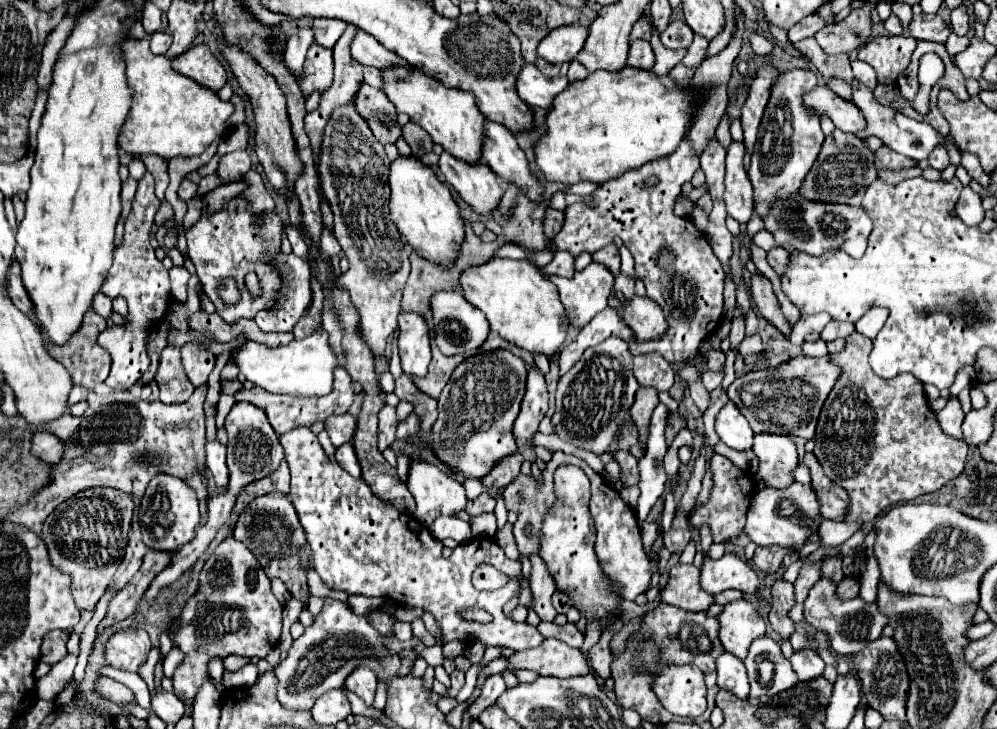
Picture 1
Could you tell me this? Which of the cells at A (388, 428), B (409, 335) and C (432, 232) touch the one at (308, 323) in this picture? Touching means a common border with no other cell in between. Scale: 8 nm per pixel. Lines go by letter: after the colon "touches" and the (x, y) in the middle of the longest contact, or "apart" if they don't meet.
A: apart
B: apart
C: apart

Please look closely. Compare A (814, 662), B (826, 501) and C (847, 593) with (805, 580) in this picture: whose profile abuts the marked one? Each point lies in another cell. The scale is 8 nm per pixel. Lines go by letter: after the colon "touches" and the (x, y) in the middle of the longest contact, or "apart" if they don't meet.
A: apart
B: apart
C: apart

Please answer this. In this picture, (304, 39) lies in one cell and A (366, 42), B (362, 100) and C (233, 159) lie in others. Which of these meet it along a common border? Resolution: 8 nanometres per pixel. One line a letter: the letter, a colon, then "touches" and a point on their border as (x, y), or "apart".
A: apart
B: apart
C: apart

